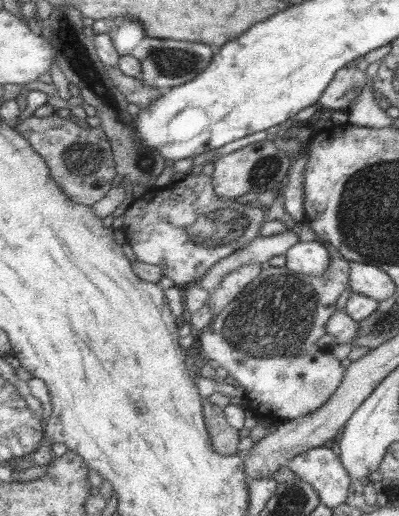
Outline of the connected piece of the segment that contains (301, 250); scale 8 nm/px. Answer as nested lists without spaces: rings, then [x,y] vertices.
[[[318,241],[294,243],[284,253],[287,269],[298,274],[323,276],[329,261],[328,248]]]

